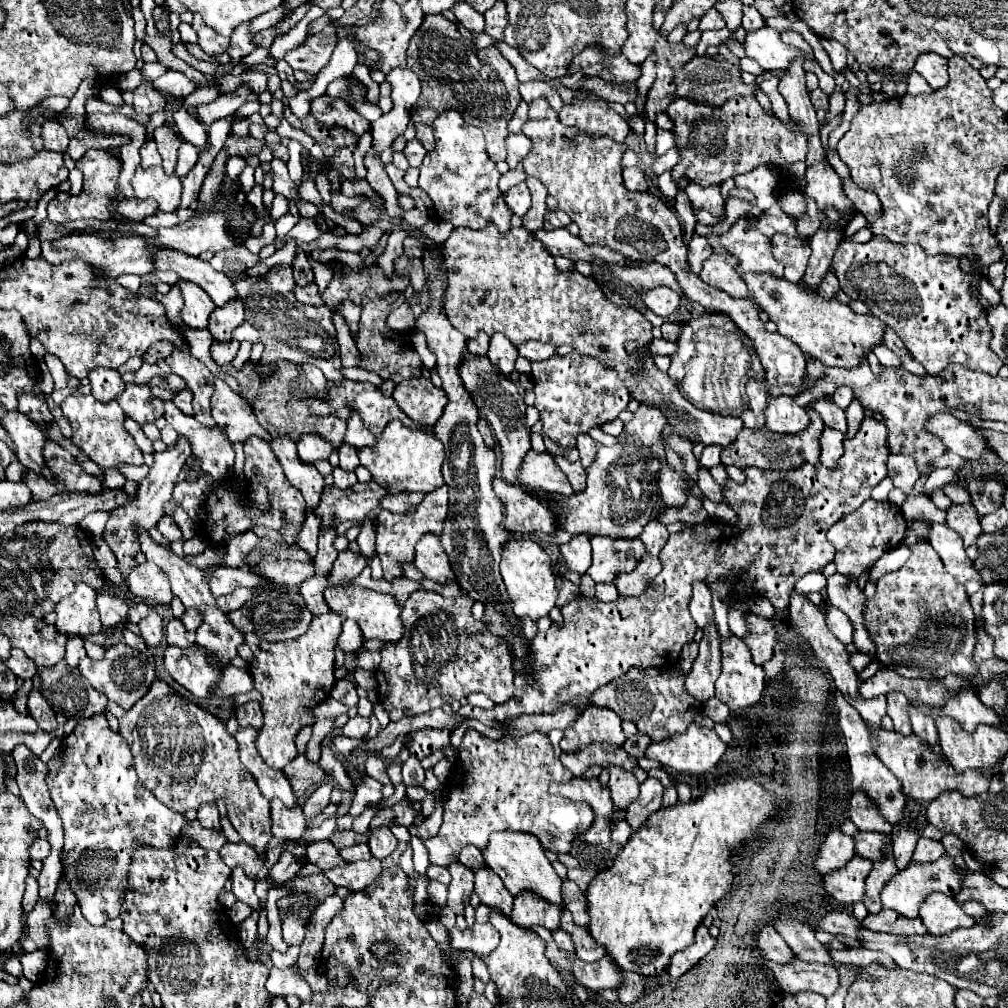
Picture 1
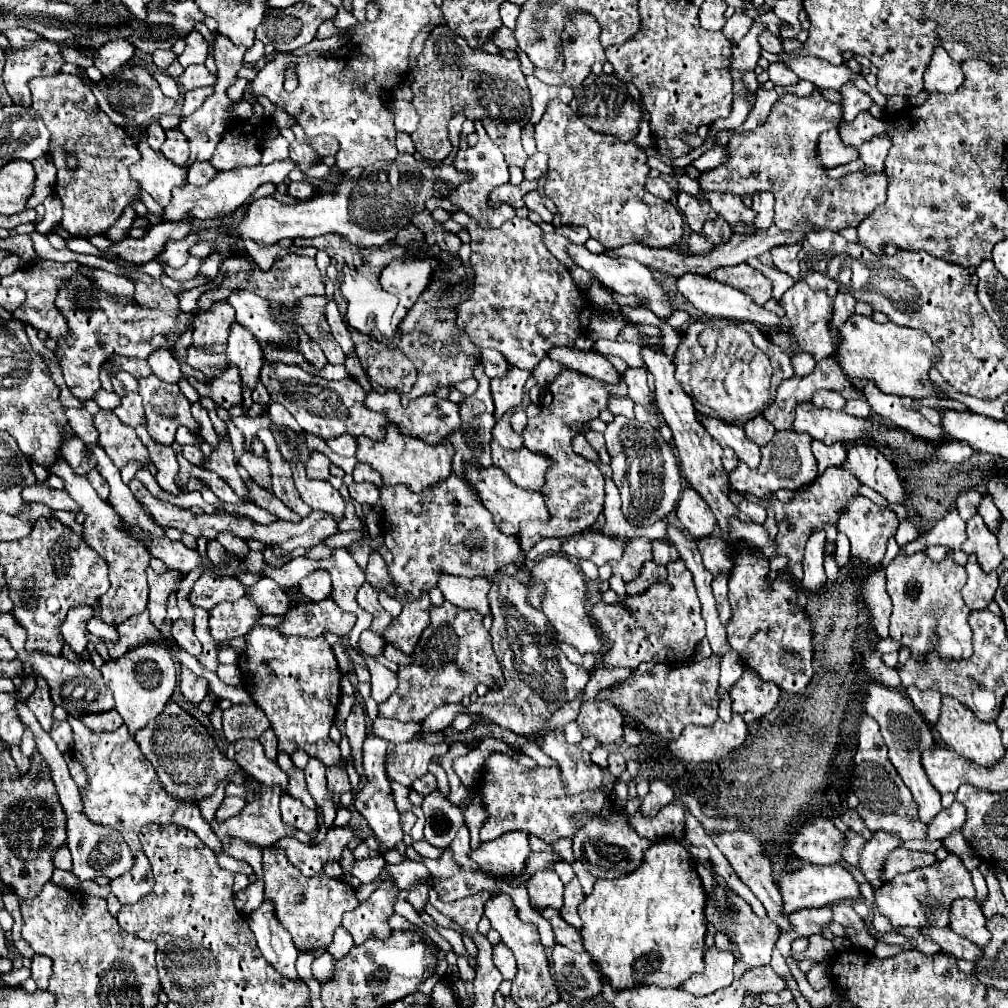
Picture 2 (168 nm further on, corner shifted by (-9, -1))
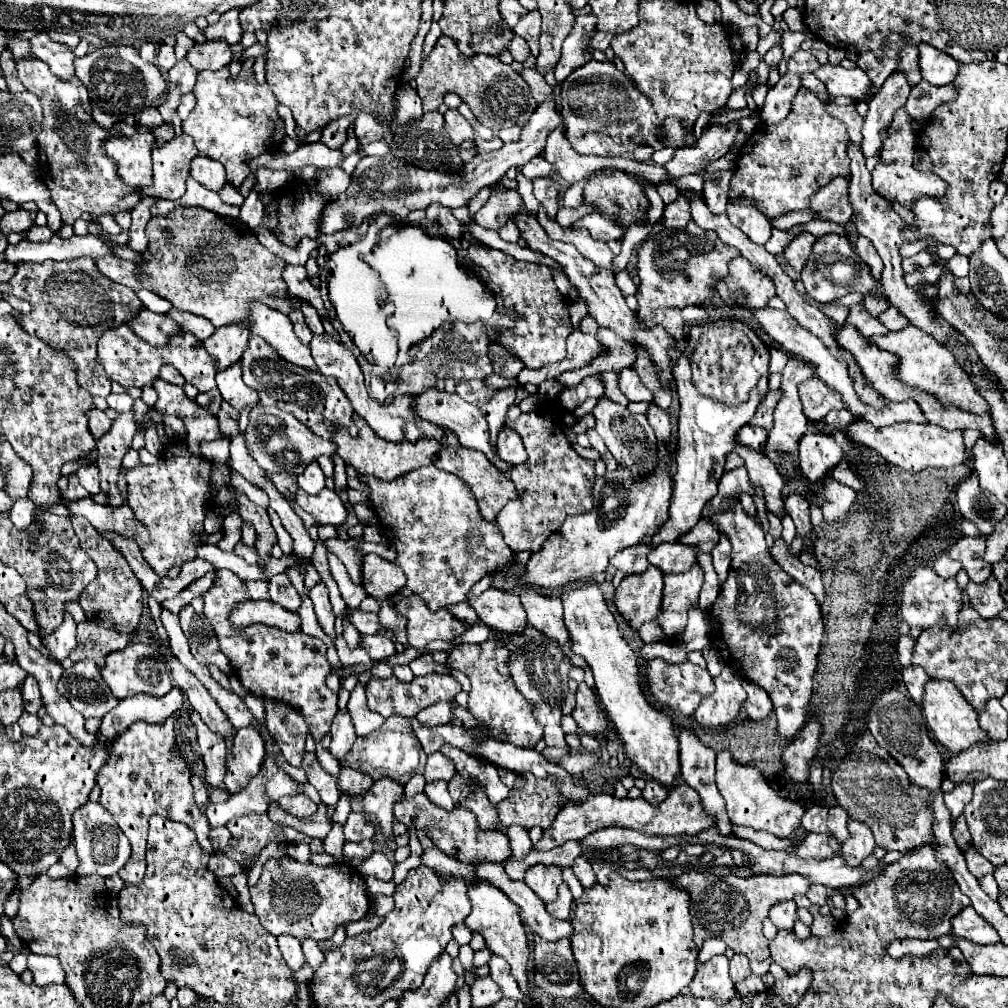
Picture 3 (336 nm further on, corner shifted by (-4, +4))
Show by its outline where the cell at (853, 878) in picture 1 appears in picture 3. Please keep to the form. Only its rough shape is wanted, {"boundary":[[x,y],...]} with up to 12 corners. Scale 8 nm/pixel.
{"boundary":[[685,872],[695,944],[769,958],[761,922],[807,894],[799,874]]}

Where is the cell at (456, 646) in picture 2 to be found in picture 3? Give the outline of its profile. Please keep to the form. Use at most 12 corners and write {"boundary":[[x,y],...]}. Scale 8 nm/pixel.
{"boundary":[[451,674],[371,678],[369,710],[411,718],[437,700],[453,700]]}

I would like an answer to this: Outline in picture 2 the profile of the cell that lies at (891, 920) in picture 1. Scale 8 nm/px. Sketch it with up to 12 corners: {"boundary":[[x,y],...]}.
{"boundary":[[950,927],[922,929],[942,951],[980,961],[982,947],[952,933]]}

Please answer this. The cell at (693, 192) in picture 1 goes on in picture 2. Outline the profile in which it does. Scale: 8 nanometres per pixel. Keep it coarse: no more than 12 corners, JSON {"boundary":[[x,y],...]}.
{"boundary":[[678,193],[678,209],[688,227],[702,233],[702,225],[716,217],[708,203]]}

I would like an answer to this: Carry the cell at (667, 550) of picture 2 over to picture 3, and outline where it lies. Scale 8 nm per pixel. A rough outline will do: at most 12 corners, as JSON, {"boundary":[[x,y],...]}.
{"boundary":[[659,544],[649,564],[663,572],[687,572],[697,564],[699,548]]}

